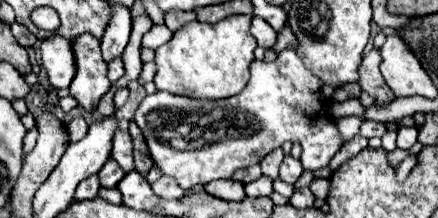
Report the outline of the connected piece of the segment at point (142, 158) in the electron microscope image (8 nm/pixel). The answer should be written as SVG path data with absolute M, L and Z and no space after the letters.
M130 122L130 136L132 136L134 148L136 148L136 170L138 170L142 176L146 176L148 170L152 168L152 158L150 158L150 154L148 154L148 146L146 146L144 136L142 136L140 128L138 128L134 122Z

